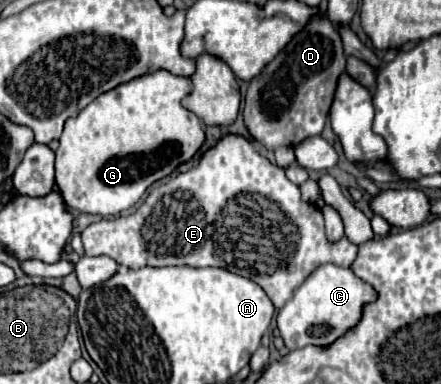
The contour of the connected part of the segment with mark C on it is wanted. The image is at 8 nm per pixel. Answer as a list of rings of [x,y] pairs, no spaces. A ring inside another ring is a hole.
[[[327,263],[317,267],[279,309],[277,329],[289,349],[301,349],[305,345],[329,345],[359,321],[363,303],[375,299],[377,293],[373,287],[357,279],[351,269]]]

